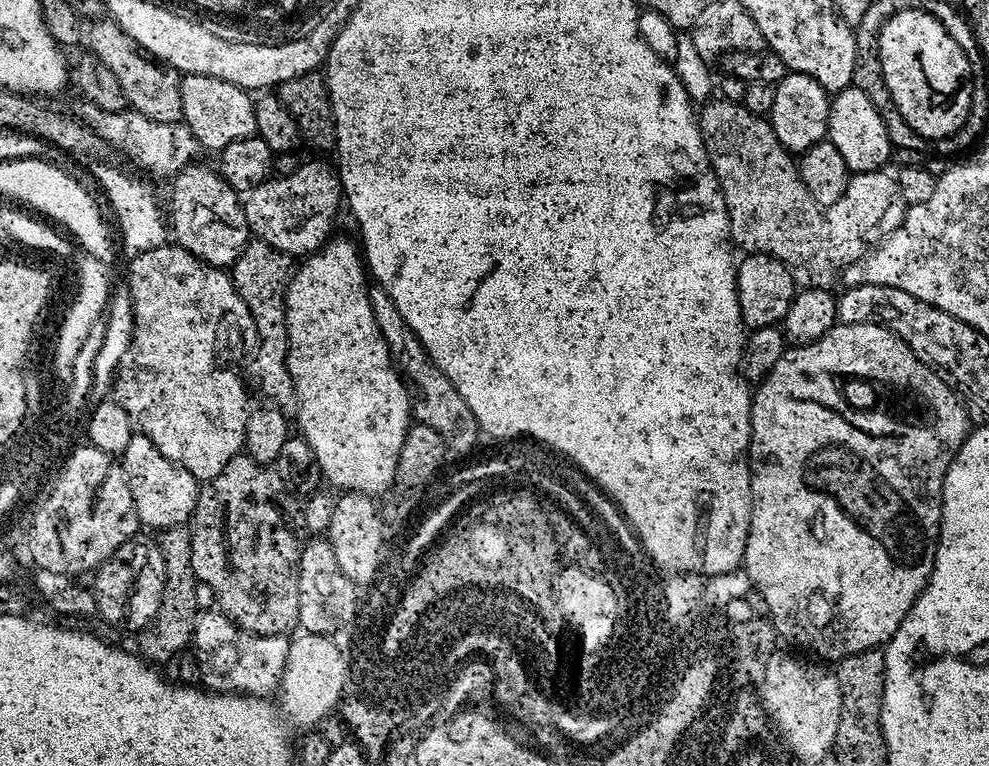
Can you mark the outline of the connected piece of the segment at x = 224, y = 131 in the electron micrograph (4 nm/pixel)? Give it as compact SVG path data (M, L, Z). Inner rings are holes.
M184 74L179 77L182 94L182 120L200 143L201 149L219 150L230 146L230 142L244 140L257 135L256 112L252 109L252 100L245 89L237 84L226 82L206 74Z

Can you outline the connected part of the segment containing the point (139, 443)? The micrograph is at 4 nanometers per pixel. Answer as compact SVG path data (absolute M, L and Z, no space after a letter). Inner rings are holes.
M133 434L130 442L126 442L122 467L141 525L148 527L149 524L152 530L159 530L179 524L187 525L191 521L196 505L198 481L185 468L179 468L177 464L170 462L170 458L162 455L158 446L150 442L150 438Z

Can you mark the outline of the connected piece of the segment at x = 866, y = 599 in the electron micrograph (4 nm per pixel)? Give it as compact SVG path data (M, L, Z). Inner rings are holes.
M837 323L822 338L809 344L785 347L782 358L778 358L774 370L766 379L755 385L752 394L752 437L748 443L748 472L752 475L752 517L746 538L746 550L742 561L751 587L760 591L764 604L768 607L767 615L782 641L789 640L808 652L813 652L821 661L839 662L859 652L871 648L880 648L902 626L906 614L920 597L920 591L928 585L932 567L936 561L936 544L940 540L940 511L942 510L942 490L944 479L952 459L968 437L968 412L964 409L965 401L956 392L939 380L938 374L928 368L915 356L914 350L882 324L846 325ZM872 376L884 376L892 388L909 388L916 396L924 399L926 407L932 411L929 424L903 424L895 420L888 412L875 412L868 400L860 396L851 396L840 387L852 388L856 380L861 380L860 388L868 392L872 388Z

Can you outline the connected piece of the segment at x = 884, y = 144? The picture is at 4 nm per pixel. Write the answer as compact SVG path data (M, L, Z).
M849 86L835 93L828 106L828 135L827 139L838 146L842 158L846 158L849 173L879 172L885 167L888 155L894 152L892 140L888 136L888 127L878 114L874 102L866 98L862 89Z

